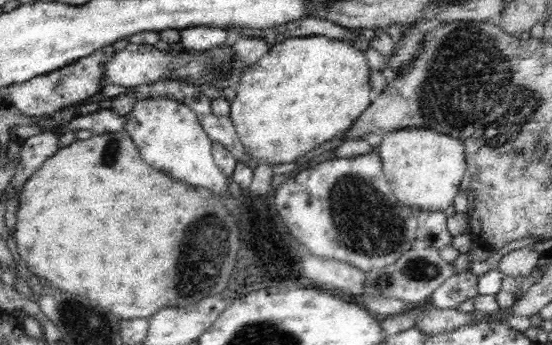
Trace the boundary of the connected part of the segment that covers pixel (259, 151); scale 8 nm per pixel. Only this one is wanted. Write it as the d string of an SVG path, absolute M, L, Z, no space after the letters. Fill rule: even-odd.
M322 35L291 37L272 45L270 51L246 69L237 85L238 94L230 102L229 118L244 144L245 153L256 166L296 162L301 155L346 131L371 105L370 75L365 52L356 49L350 40Z

